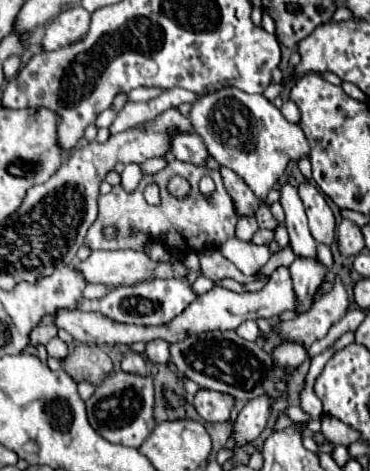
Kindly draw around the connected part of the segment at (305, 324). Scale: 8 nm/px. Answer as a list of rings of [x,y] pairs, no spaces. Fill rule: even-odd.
[[[336,282],[332,292],[324,294],[322,298],[318,298],[314,302],[312,310],[300,314],[296,320],[280,322],[276,332],[282,338],[300,342],[308,348],[314,340],[324,338],[334,322],[344,318],[344,314],[348,312],[348,304],[350,304],[348,294],[346,294],[342,282]]]

